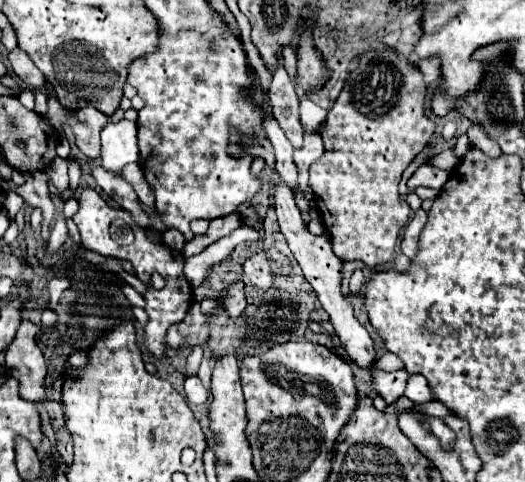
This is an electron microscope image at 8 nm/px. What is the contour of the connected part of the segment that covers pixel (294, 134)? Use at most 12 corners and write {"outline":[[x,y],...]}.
{"outline":[[283,67],[273,73],[273,115],[297,149],[303,143],[299,97]]}

